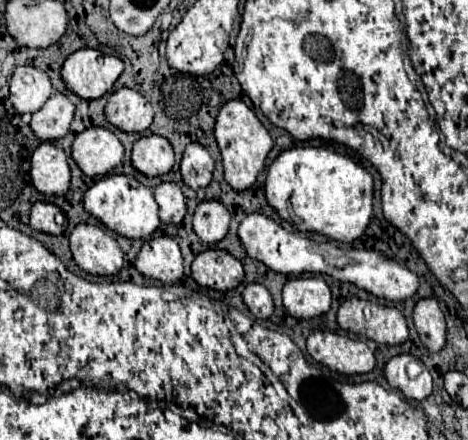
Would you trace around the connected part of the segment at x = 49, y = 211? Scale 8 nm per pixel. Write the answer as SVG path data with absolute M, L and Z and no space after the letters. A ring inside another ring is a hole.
M36 202L30 212L30 228L46 234L62 234L66 226L64 212L48 202Z

